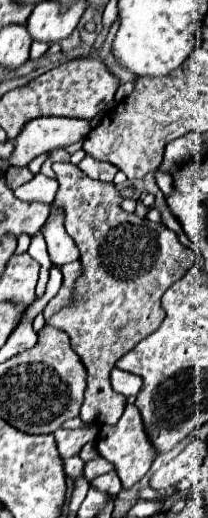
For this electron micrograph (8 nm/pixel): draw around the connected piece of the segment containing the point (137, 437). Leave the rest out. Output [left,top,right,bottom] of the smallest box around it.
[95,405,157,489]

